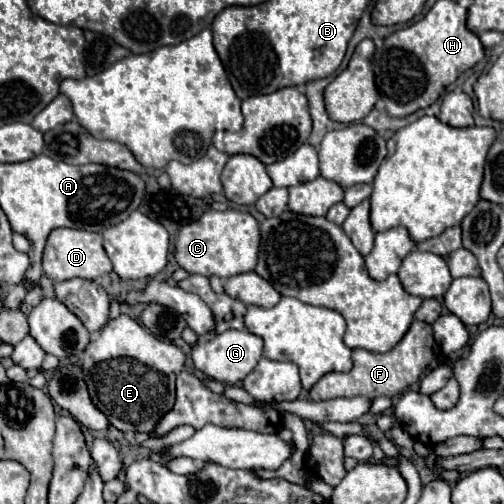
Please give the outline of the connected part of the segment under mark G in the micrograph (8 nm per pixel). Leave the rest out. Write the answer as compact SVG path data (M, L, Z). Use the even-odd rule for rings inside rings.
M226 330L222 334L216 334L212 340L204 344L196 344L192 350L194 366L208 378L224 382L224 384L236 384L242 382L248 372L258 364L262 358L262 338L256 334L250 334L248 330Z

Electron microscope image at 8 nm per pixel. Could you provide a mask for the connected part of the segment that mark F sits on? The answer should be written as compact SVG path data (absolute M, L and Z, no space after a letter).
M414 320L406 336L388 352L374 354L368 350L352 350L352 362L354 368L350 372L328 372L322 376L314 388L310 390L312 400L330 400L336 396L366 396L366 398L378 398L378 396L396 396L410 384L418 382L422 372L428 368L428 364L436 358L434 352L434 338L432 338L432 326Z

